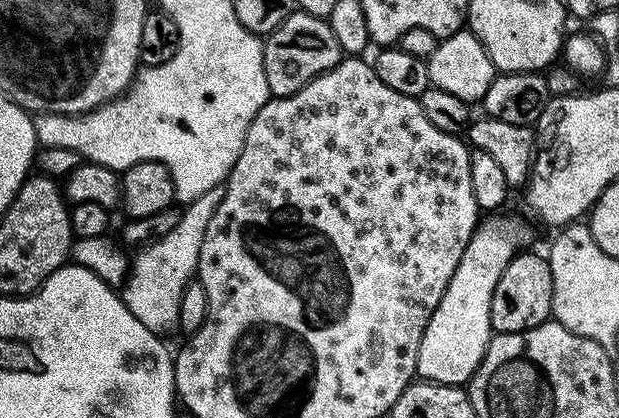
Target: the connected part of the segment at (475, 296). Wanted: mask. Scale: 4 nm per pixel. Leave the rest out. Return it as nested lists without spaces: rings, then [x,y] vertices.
[[[504,213],[489,214],[477,226],[466,245],[466,253],[462,253],[462,261],[458,261],[458,269],[454,269],[454,277],[450,277],[450,285],[446,285],[446,293],[442,293],[442,301],[438,301],[438,309],[434,309],[426,325],[416,366],[421,380],[467,384],[486,353],[488,341],[494,334],[490,321],[490,297],[494,297],[494,285],[498,285],[502,269],[506,269],[521,246],[519,225],[500,214]]]

